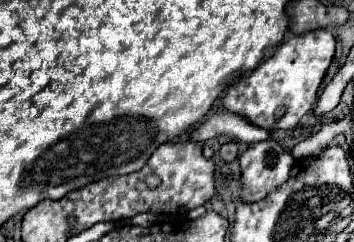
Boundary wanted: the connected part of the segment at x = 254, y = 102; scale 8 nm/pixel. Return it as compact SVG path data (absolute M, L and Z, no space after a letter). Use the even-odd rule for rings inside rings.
M313 30L301 36L289 38L277 48L277 52L261 62L247 78L233 84L223 96L223 106L231 114L243 116L247 122L265 130L293 130L299 120L313 110L317 102L317 90L327 74L327 68L335 54L335 36L331 30ZM287 106L287 114L277 120L275 110Z

